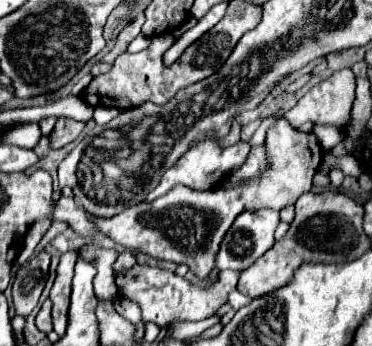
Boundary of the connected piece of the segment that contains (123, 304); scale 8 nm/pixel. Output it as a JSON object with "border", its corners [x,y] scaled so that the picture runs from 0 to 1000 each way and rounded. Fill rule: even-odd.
{"border":[[[317,853],[306,870],[306,887],[320,910],[358,936],[376,931],[382,922],[376,887],[333,858]]]}

